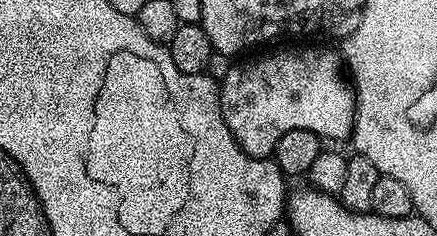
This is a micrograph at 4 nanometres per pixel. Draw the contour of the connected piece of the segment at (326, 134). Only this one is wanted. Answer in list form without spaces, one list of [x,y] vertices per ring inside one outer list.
[[[304,47],[301,51],[276,51],[273,55],[264,55],[261,59],[252,59],[249,63],[240,63],[232,67],[224,75],[224,80],[219,80],[220,88],[220,112],[224,114],[226,125],[230,133],[238,141],[238,145],[247,155],[255,159],[269,158],[275,152],[278,141],[282,141],[282,133],[290,133],[290,129],[306,129],[310,133],[319,135],[321,140],[344,139],[351,140],[352,130],[356,124],[356,92],[349,76],[346,74],[345,64],[342,62],[342,55],[339,50],[331,51],[328,47]]]

